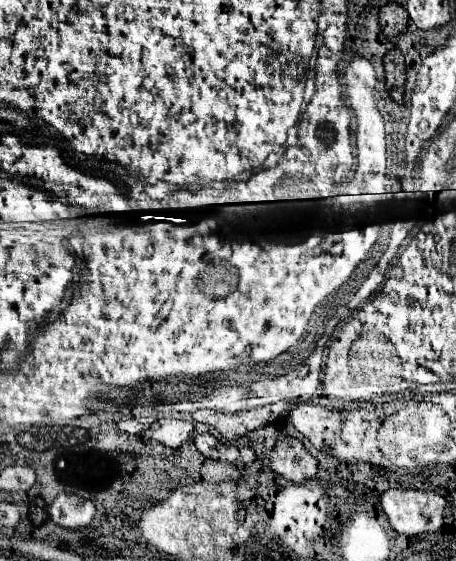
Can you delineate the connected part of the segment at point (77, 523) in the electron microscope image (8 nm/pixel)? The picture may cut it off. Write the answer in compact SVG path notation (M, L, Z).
M61 493L49 509L51 519L57 525L67 527L67 529L87 527L93 521L95 513L97 513L97 507L93 501L73 495L73 493Z

